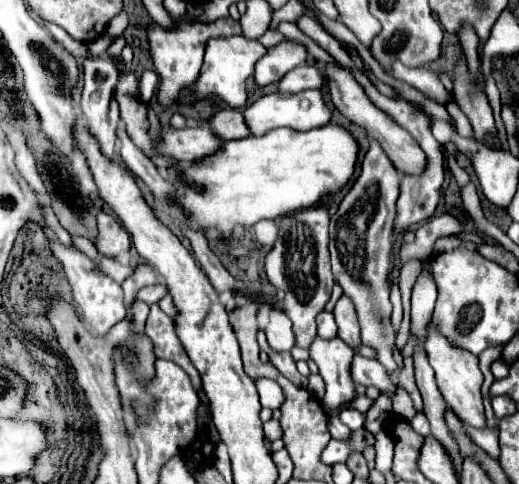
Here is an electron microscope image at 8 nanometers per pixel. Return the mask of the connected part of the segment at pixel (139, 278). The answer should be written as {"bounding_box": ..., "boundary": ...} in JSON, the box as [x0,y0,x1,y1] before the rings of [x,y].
{"bounding_box":[121,264,159,308],"boundary":[[[137,264],[137,268],[133,270],[133,274],[121,284],[121,286],[123,286],[125,306],[129,308],[129,306],[133,304],[135,294],[137,294],[141,288],[151,286],[151,284],[155,284],[155,282],[159,282],[155,270],[153,270],[149,264]]]}

